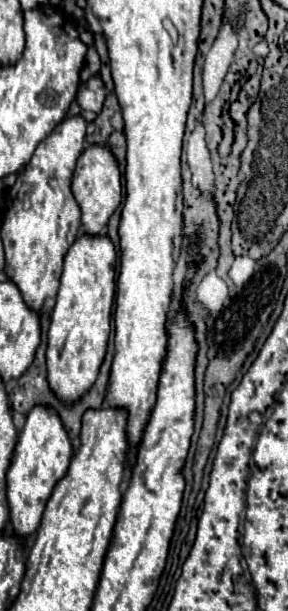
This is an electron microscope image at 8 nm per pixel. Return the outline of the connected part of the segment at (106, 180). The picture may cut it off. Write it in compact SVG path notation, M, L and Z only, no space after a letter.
M104 145L86 147L86 151L80 155L76 163L70 189L82 213L82 231L86 235L98 235L122 201L122 175L110 147Z

